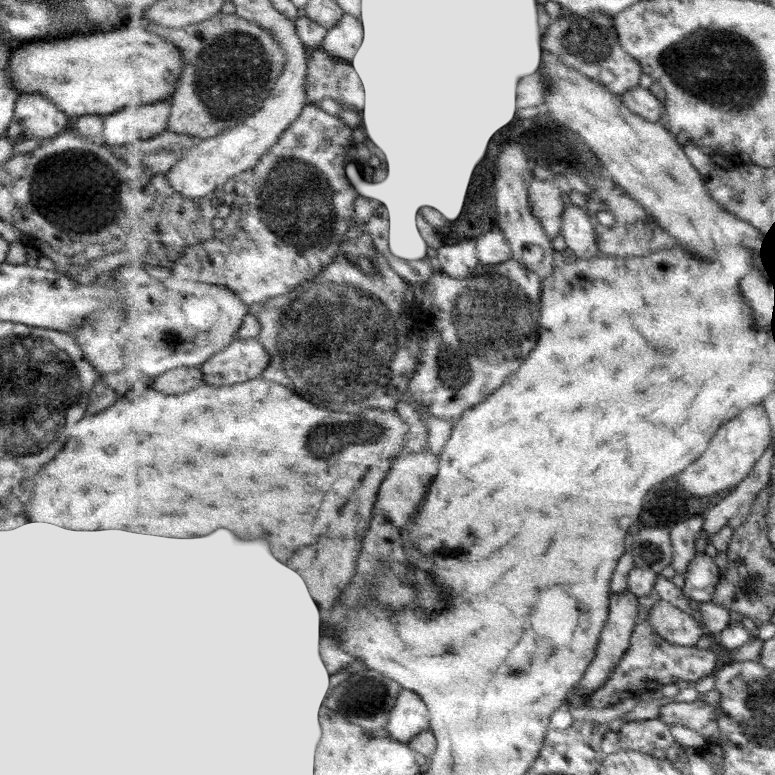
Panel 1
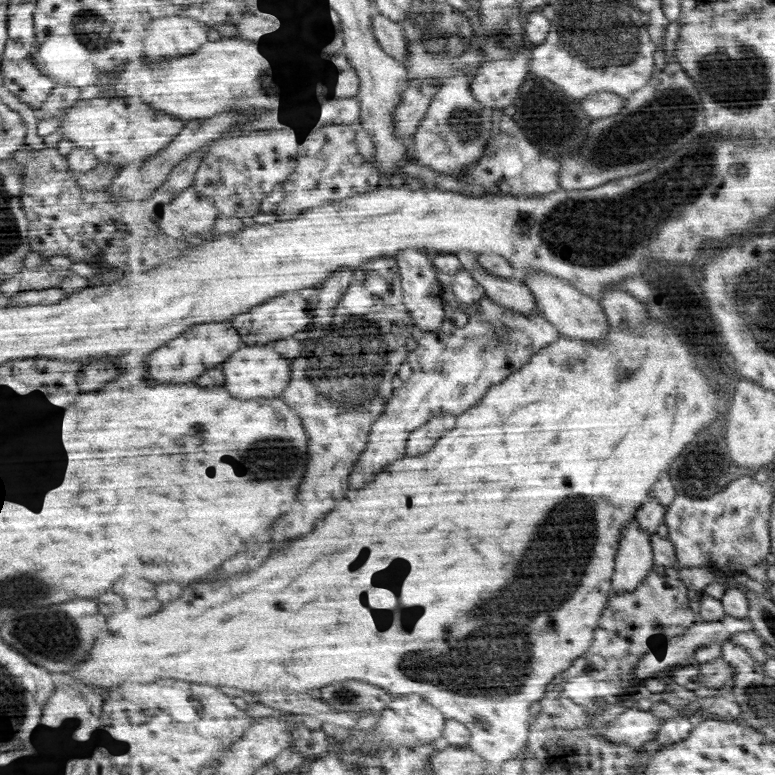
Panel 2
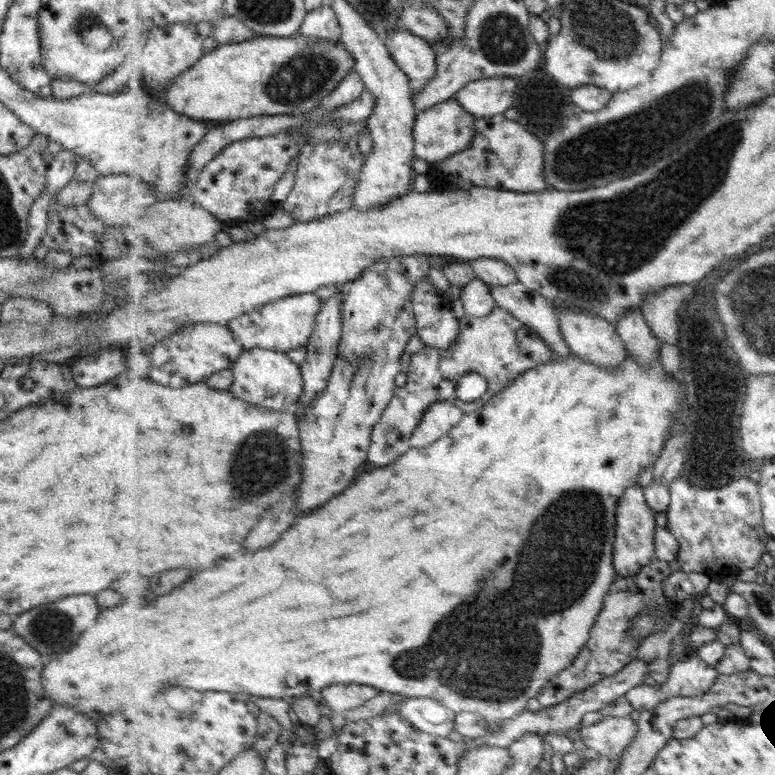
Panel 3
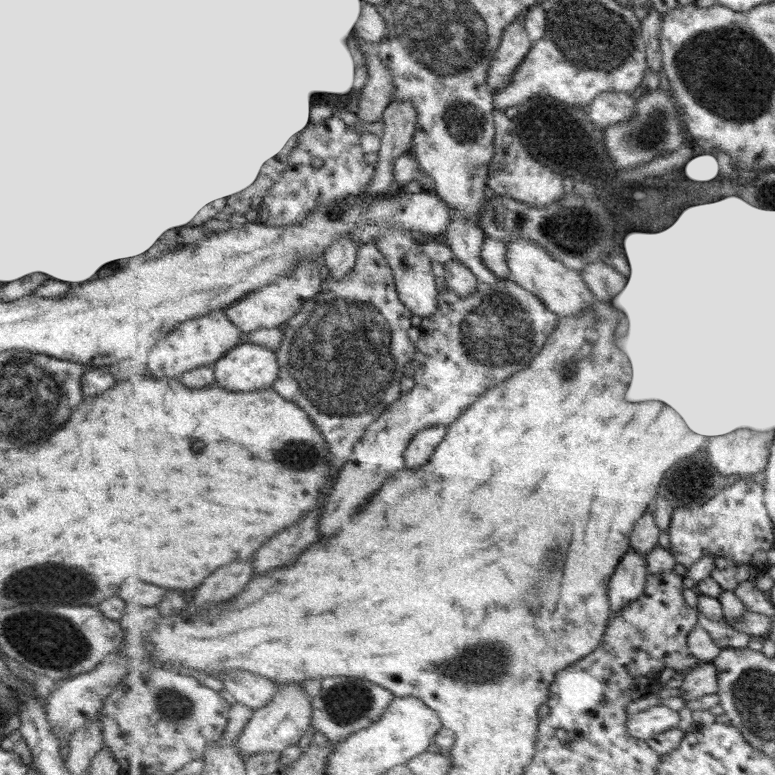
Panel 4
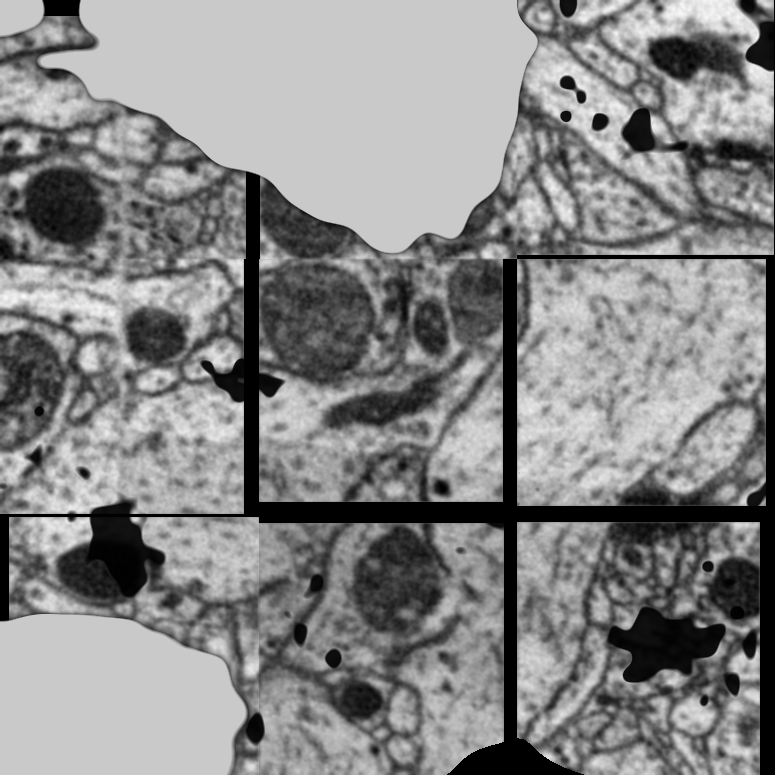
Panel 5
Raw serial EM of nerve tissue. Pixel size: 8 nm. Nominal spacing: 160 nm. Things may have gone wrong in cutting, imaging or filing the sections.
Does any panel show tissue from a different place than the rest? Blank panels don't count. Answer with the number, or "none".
none

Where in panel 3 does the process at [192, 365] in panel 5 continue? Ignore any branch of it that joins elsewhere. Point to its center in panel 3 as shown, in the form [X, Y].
[268, 379]

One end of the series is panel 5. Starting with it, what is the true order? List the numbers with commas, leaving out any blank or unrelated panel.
5, 1, 4, 2, 3

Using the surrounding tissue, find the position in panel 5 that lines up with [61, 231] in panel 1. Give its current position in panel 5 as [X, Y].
[48, 246]

